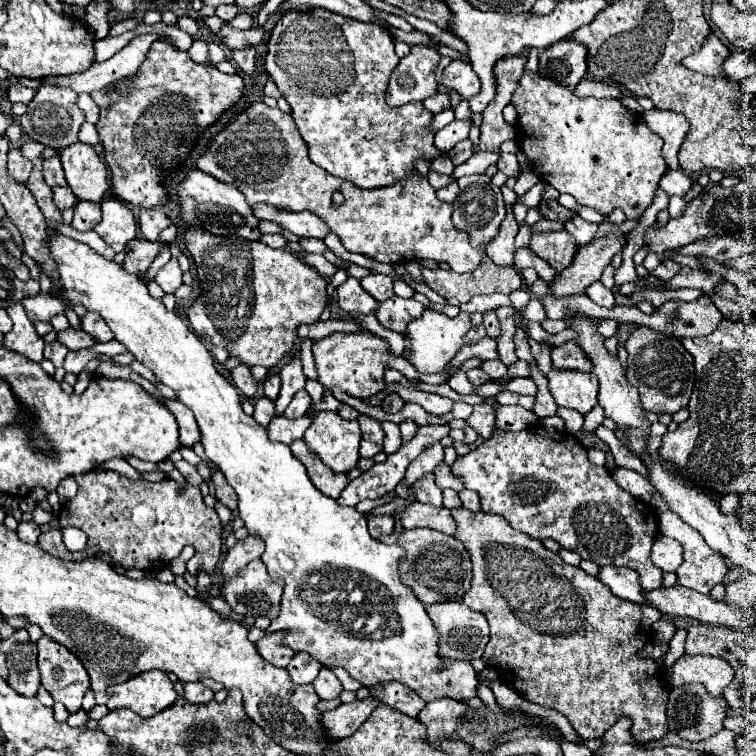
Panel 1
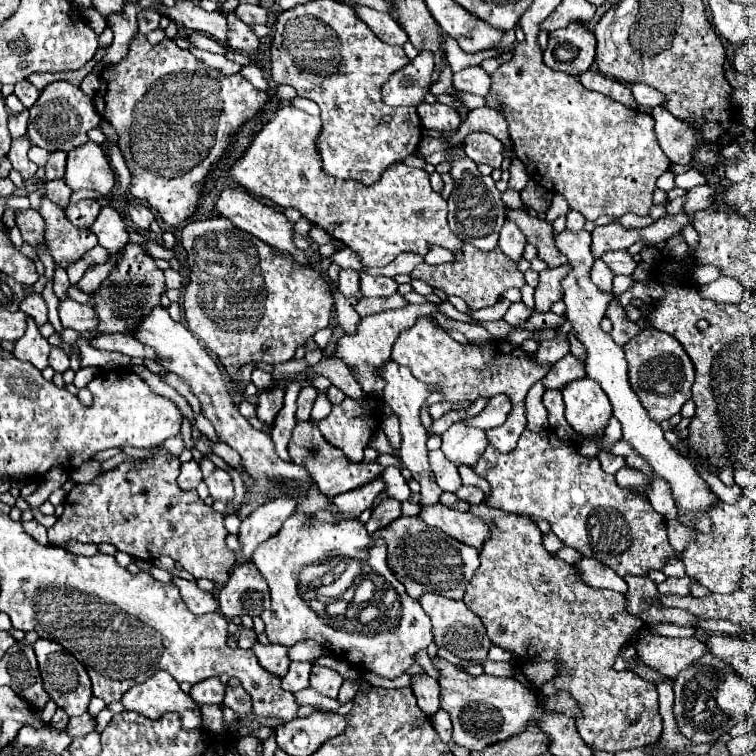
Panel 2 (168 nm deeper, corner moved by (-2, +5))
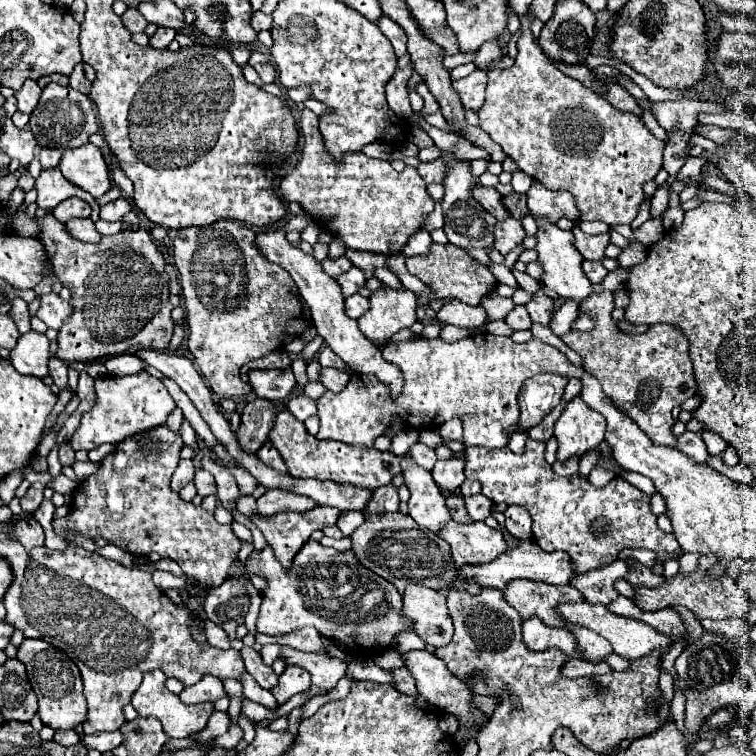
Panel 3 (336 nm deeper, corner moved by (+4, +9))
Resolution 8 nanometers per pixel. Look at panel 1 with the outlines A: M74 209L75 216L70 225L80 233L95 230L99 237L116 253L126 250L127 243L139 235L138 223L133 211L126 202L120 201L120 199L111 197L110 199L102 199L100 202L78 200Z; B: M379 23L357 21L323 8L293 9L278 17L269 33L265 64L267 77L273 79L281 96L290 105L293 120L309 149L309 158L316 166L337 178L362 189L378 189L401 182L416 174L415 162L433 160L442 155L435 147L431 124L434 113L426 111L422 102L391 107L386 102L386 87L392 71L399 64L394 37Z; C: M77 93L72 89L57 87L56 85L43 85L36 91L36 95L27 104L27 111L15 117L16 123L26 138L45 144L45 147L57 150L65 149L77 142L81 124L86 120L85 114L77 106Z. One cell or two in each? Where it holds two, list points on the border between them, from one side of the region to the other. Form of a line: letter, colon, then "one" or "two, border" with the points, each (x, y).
A: two, border (100, 202), (101, 218), (94, 229)
B: one
C: one

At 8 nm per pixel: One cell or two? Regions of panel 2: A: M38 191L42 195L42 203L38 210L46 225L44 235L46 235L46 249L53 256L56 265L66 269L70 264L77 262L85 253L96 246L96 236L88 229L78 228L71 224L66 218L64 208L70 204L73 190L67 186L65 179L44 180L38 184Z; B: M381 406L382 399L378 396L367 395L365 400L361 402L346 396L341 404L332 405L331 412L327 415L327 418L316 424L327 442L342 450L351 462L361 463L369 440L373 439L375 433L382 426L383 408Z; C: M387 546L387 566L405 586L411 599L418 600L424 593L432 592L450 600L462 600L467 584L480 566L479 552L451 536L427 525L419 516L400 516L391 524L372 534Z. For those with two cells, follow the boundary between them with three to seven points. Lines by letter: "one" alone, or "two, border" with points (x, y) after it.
A: two, border (44, 181), (43, 193), (63, 208)
B: one
C: one

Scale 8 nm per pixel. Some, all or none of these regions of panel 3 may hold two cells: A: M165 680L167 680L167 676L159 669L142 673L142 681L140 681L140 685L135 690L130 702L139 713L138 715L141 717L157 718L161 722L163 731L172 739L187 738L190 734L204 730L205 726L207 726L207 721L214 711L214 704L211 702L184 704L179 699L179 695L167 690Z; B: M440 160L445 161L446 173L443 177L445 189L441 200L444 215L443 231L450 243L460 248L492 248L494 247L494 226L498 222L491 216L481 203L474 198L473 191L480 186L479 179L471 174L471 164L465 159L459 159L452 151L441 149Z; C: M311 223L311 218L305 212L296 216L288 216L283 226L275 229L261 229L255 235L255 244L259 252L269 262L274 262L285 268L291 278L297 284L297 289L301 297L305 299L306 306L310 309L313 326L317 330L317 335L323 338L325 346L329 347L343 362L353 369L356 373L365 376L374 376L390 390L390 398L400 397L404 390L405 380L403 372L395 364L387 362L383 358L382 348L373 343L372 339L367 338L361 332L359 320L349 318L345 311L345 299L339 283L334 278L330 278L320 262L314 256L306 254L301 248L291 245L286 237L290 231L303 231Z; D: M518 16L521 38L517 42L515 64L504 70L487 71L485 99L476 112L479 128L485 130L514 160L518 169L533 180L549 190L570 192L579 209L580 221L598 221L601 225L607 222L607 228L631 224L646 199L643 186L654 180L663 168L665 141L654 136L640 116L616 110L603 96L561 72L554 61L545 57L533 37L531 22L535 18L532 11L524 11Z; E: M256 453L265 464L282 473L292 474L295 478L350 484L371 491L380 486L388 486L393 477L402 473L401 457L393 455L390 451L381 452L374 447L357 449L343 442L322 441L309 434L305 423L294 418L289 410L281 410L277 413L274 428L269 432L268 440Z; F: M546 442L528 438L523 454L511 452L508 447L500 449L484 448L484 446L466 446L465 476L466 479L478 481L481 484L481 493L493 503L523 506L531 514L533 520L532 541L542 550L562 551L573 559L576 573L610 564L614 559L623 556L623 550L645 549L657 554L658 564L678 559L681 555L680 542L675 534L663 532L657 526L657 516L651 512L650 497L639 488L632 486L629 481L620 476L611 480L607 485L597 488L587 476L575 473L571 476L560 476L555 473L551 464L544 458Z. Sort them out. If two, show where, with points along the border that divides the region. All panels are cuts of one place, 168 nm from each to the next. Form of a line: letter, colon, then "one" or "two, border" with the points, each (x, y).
A: one
B: one
C: one
D: one
E: two, border (268, 440), (282, 457), (288, 472)
F: one

